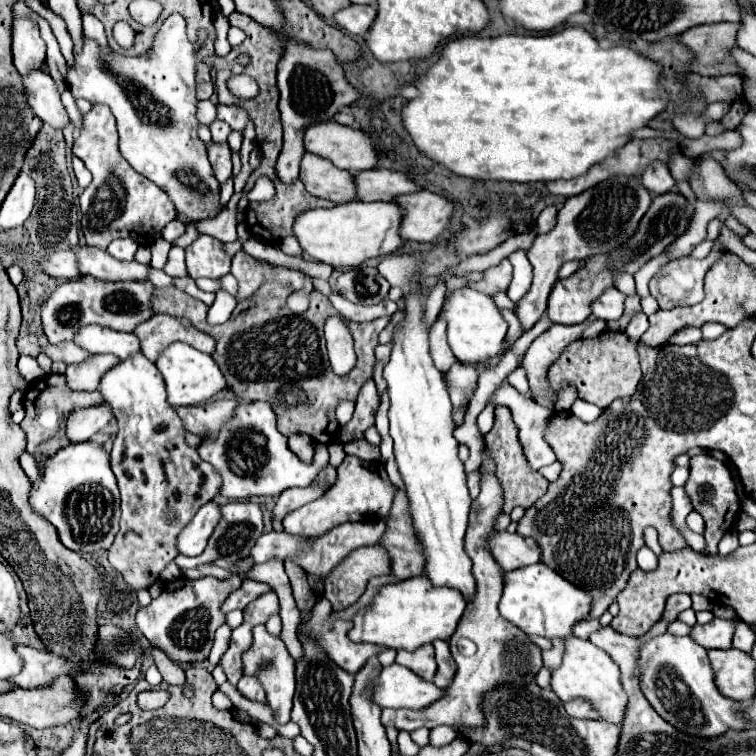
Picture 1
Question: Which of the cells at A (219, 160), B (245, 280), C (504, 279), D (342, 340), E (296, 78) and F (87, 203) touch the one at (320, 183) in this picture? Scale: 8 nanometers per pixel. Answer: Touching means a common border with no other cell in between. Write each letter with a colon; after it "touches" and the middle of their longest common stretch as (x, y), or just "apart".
A: apart
B: apart
C: apart
D: apart
E: touches (300, 164)
F: apart

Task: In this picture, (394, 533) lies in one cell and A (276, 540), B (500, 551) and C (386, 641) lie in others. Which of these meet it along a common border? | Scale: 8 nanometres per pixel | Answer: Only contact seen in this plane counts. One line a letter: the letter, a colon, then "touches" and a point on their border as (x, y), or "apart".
A: touches (384, 532)
B: apart
C: touches (410, 577)

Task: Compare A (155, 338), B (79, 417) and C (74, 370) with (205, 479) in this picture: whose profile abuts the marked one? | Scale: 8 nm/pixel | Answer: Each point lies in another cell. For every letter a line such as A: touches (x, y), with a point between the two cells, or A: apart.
A: touches (147, 358)
B: touches (110, 409)
C: touches (106, 372)

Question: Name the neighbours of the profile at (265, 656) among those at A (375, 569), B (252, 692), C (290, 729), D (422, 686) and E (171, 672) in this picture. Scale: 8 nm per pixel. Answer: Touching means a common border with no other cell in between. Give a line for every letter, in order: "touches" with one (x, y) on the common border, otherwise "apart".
A: apart
B: touches (260, 683)
C: touches (281, 723)
D: apart
E: apart

